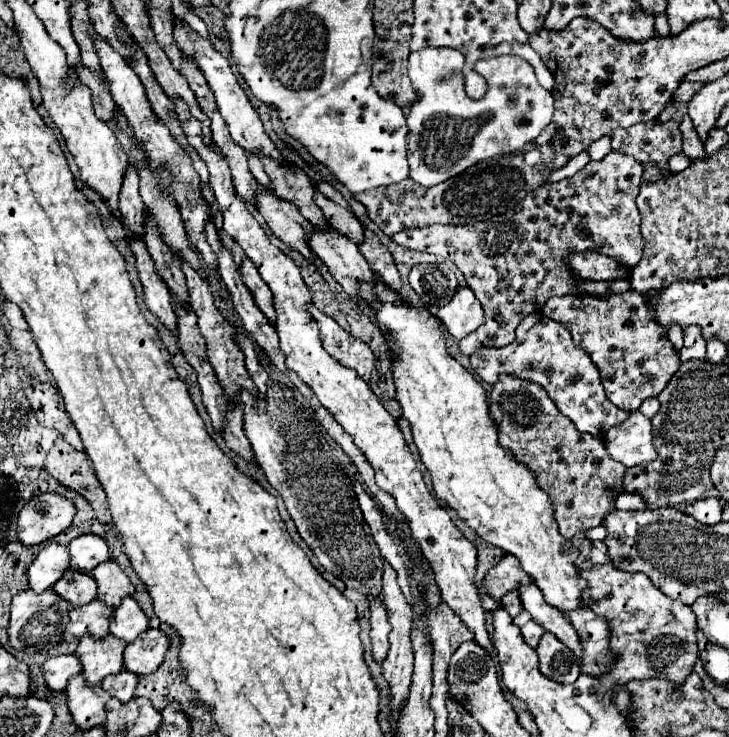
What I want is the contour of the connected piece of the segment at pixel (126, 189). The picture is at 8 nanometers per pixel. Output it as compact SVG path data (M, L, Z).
M127 165L127 173L123 175L121 195L119 195L119 211L123 215L123 227L129 235L143 235L143 211L145 205L139 195L139 175L133 165Z

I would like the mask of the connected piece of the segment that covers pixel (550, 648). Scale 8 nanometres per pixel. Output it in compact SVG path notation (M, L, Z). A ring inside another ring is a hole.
M543 633L539 645L539 669L549 679L555 679L559 683L573 683L579 677L579 665L575 655L567 645L563 645L553 633Z

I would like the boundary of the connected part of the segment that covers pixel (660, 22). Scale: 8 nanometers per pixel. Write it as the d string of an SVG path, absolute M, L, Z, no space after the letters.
M666 13L657 14L654 17L655 31L657 37L667 37L670 35L670 26Z

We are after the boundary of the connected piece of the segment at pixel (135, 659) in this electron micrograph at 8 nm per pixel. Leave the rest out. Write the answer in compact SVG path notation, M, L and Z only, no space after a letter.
M149 629L125 647L123 667L135 675L149 675L161 665L169 647L171 641L161 629Z

